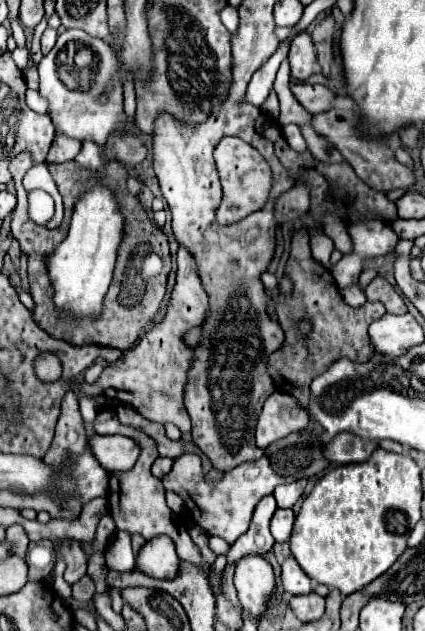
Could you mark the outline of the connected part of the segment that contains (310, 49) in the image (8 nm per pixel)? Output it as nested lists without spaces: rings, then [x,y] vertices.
[[[298,33],[292,39],[290,45],[290,71],[292,77],[306,81],[314,73],[314,63],[316,63],[316,51],[312,45],[312,37],[308,33]]]

